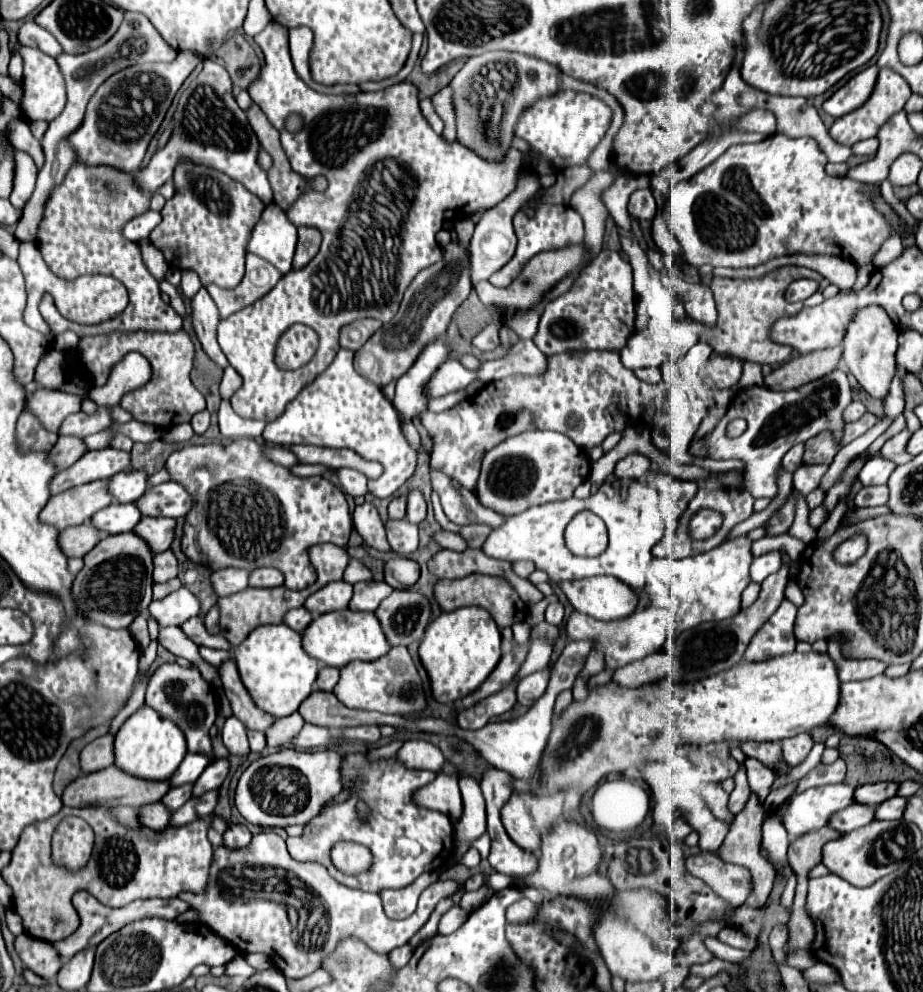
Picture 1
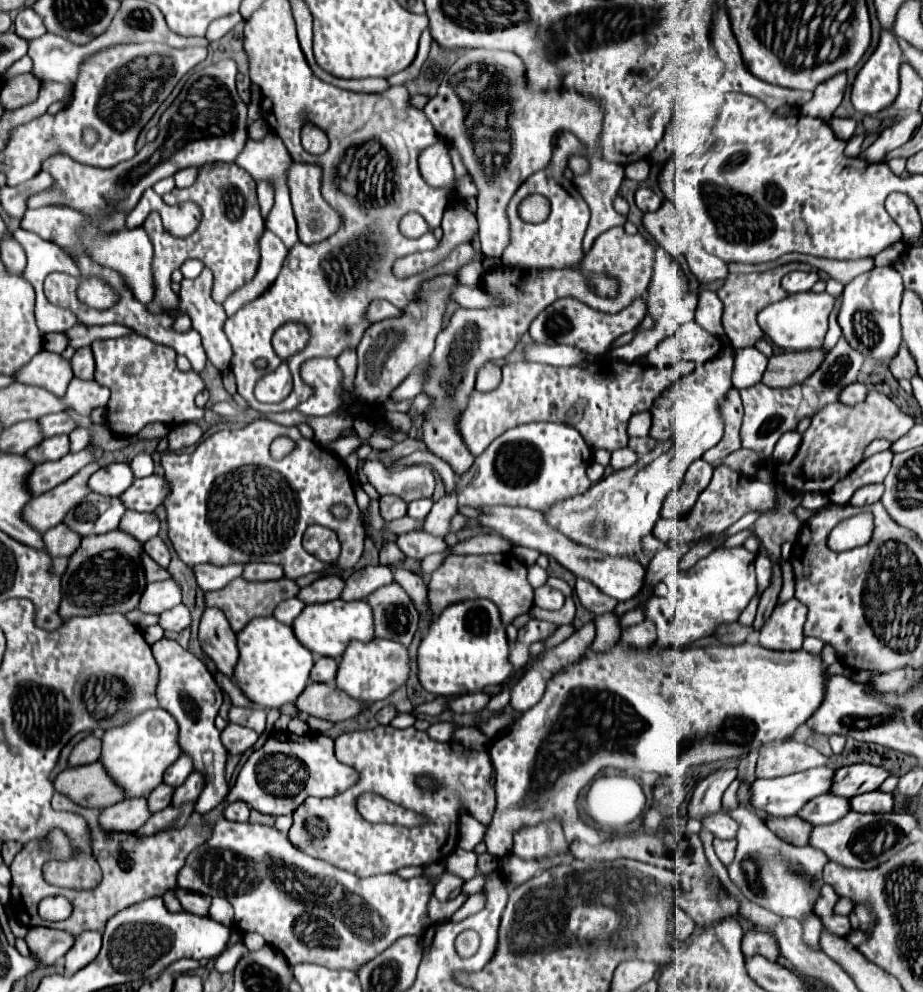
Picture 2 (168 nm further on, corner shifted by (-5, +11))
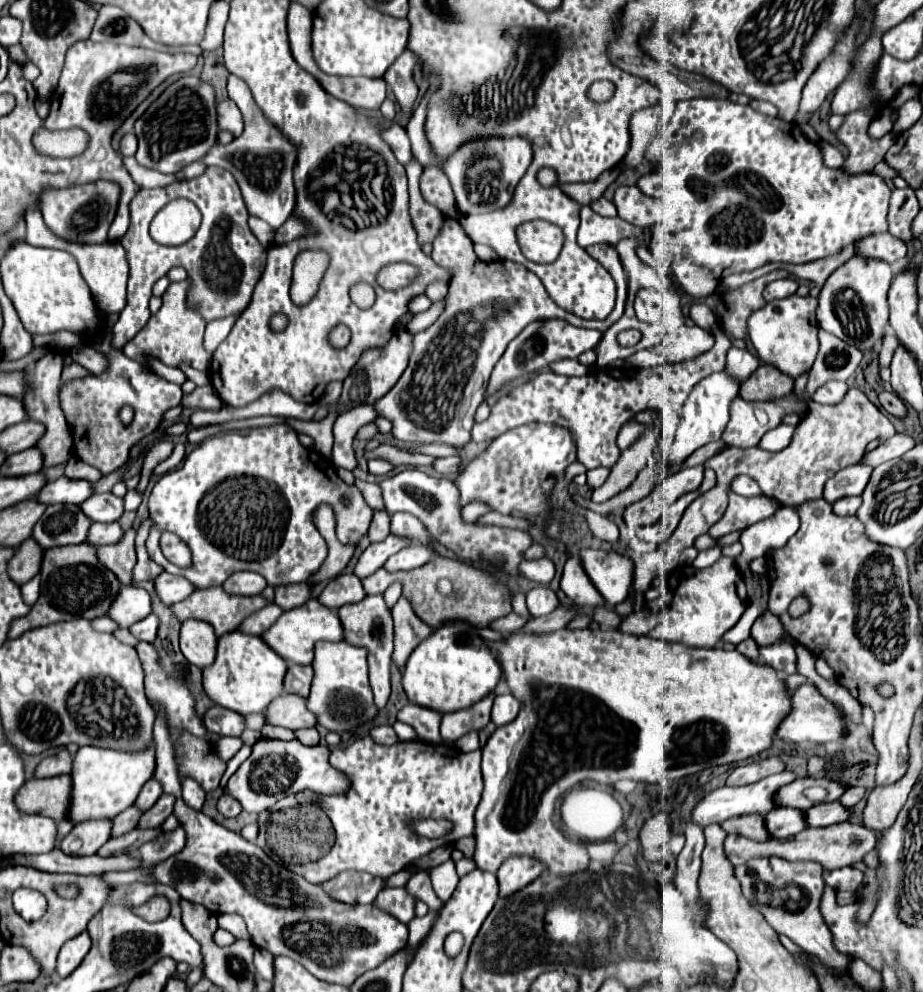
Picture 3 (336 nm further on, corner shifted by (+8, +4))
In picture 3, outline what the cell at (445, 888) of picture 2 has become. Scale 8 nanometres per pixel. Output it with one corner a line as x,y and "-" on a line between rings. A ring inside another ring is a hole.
445,861
439,867
433,867
431,869
431,881
433,881
433,889
435,889
437,897
447,901
453,895
453,891
457,889
457,883
459,883
453,861

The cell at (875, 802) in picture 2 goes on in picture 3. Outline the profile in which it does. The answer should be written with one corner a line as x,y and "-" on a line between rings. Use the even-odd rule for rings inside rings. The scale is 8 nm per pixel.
833,801
833,803
821,803
817,807
811,807
809,811
805,811
805,815
809,815
811,827
827,827
833,823
847,821
851,815
851,809
843,807
839,801

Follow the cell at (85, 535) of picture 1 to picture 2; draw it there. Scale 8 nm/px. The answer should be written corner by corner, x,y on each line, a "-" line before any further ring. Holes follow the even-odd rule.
58,524
44,534
44,544
46,544
46,552
50,558
72,556
74,550
78,548
80,540
82,540
82,536
78,536
76,532
72,532
64,524

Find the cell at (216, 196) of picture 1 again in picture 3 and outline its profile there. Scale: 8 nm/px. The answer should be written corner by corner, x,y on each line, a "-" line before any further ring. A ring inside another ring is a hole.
207,167
205,173
195,179
175,181
161,189
141,189
131,201
131,225
121,239
121,245
127,251
129,285
127,307
121,311
119,321
113,327
113,345
123,347
145,327
151,317
151,287
175,265
185,267
189,277
193,279
189,301
199,307
207,321
233,315
233,311
241,313
251,301
253,287
263,273
267,255
257,239
253,239
253,233
247,227
247,215
249,213
235,177
221,167
-
179,197
191,199
199,207
199,211
203,213
201,227
197,235
181,247
159,247
159,243
149,237
149,223
161,207

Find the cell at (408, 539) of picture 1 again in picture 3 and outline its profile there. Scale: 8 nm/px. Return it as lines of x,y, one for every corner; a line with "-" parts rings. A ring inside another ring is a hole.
405,547
401,549
399,553
395,553
393,557
389,557
385,561
385,569
387,571
409,571
409,569
415,569
415,567
421,567
425,563
429,563
431,559
435,559
439,553
431,547

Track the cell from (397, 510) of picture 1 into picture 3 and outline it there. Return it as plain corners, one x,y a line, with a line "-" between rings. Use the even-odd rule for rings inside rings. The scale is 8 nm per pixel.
375,511
371,527
369,527
369,539
371,539
371,543
375,543
379,539
385,539
391,533
389,531
389,523
391,523
391,517
385,511

